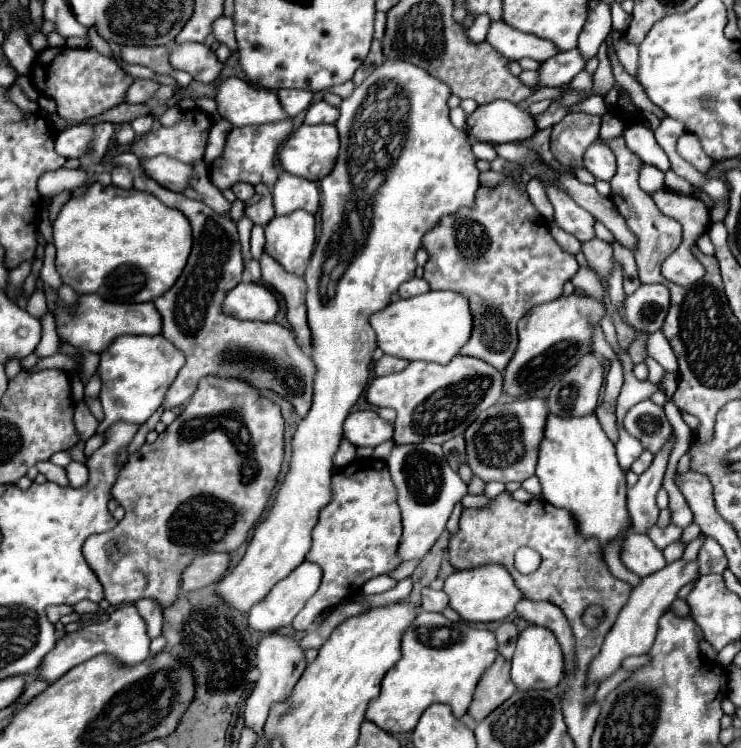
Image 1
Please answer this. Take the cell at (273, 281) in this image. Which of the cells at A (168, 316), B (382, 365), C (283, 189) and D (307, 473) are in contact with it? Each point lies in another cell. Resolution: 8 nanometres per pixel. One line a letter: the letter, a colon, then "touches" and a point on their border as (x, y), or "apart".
A: touches (296, 341)
B: apart
C: apart
D: touches (306, 311)

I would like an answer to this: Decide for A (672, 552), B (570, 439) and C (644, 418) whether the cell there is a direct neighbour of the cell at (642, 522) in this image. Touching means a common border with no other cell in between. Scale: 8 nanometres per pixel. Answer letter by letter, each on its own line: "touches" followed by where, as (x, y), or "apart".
A: apart
B: touches (626, 506)
C: touches (663, 446)

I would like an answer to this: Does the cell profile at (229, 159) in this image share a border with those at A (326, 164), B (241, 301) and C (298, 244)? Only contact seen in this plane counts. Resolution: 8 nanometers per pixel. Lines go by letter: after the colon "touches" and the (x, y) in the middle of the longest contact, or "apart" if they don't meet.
A: touches (279, 148)
B: apart
C: apart

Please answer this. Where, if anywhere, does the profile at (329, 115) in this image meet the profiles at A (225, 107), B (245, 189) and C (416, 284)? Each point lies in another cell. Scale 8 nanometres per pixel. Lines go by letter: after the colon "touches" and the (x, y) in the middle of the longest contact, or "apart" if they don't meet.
A: apart
B: apart
C: apart

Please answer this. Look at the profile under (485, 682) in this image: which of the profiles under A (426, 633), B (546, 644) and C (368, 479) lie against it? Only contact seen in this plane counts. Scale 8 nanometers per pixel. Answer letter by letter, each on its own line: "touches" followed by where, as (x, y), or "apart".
A: touches (477, 684)
B: touches (511, 678)
C: apart

